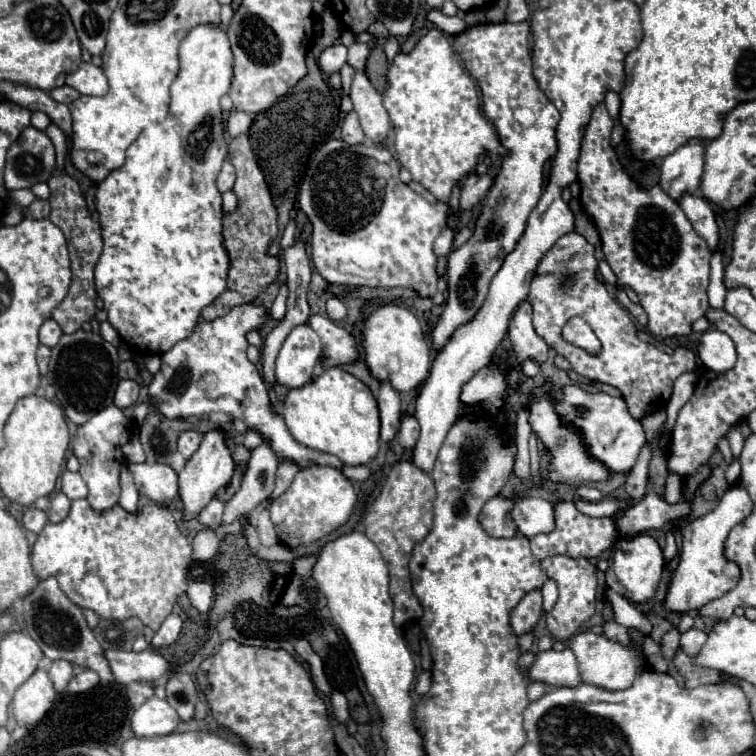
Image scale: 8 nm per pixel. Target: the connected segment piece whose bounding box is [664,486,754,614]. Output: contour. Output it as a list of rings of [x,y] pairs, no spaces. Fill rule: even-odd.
[[[732,486],[718,502],[718,506],[708,512],[706,516],[700,516],[696,520],[690,520],[684,528],[682,528],[682,552],[680,552],[680,564],[678,568],[672,572],[672,578],[668,582],[668,590],[666,590],[666,598],[664,598],[664,610],[668,612],[698,612],[704,604],[724,596],[728,590],[732,590],[736,586],[736,582],[740,580],[740,570],[734,562],[728,562],[722,556],[724,550],[724,540],[728,536],[728,532],[732,530],[732,526],[740,524],[750,512],[754,510],[754,504],[748,496],[748,492],[740,486]]]

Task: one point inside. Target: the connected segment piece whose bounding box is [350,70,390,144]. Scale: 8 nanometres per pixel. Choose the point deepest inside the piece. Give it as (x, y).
(367, 102)

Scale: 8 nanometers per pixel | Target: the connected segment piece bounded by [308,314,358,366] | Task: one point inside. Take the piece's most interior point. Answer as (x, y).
(338, 346)

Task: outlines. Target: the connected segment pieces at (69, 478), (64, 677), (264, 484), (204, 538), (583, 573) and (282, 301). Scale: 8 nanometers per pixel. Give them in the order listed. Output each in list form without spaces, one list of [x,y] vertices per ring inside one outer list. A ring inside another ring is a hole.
[[[64,472],[62,474],[62,492],[70,498],[70,500],[78,500],[78,498],[86,498],[88,496],[88,486],[82,480],[82,476],[78,472]]]
[[[54,660],[52,666],[50,666],[50,670],[48,670],[48,674],[50,674],[56,690],[62,692],[66,688],[66,684],[70,682],[74,670],[72,670],[72,664],[68,660]]]
[[[264,440],[256,450],[252,450],[242,486],[226,504],[222,518],[226,524],[252,512],[258,504],[262,504],[268,498],[268,494],[274,488],[276,466],[278,466],[278,456],[274,454],[268,440]]]
[[[200,530],[196,536],[194,536],[194,554],[192,558],[196,562],[208,562],[212,560],[212,556],[216,554],[218,550],[218,544],[220,540],[216,538],[216,534],[212,530]]]
[[[550,556],[542,560],[542,570],[548,574],[548,578],[552,578],[558,584],[558,590],[560,590],[558,602],[546,614],[548,630],[552,632],[554,638],[566,640],[574,636],[596,610],[596,568],[590,564],[590,560],[584,560],[584,558],[574,560],[568,556]]]
[[[282,284],[280,292],[278,292],[278,296],[276,296],[276,300],[274,300],[272,308],[270,308],[270,316],[274,320],[282,320],[282,316],[286,314],[286,298],[288,298],[288,286]]]

